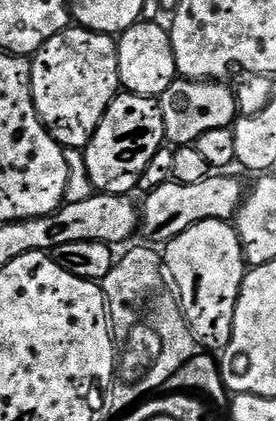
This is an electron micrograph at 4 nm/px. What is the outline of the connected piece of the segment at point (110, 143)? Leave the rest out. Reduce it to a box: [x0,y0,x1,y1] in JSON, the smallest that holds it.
[83,93,165,196]

